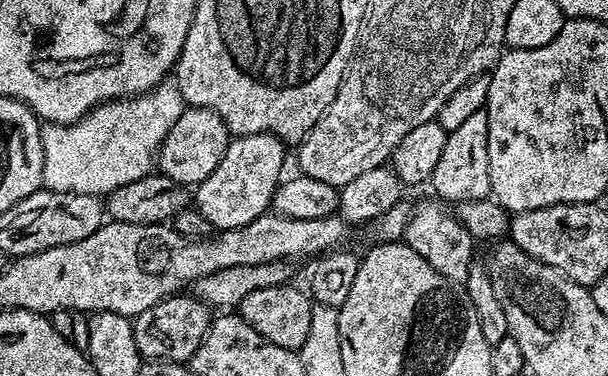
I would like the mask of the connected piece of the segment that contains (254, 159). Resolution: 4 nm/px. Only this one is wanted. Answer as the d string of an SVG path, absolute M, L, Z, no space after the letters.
M269 132L230 139L219 166L215 166L208 178L195 188L195 208L197 204L202 218L213 227L210 229L247 226L247 222L255 222L255 218L270 211L275 190L283 179L285 151L285 141Z

